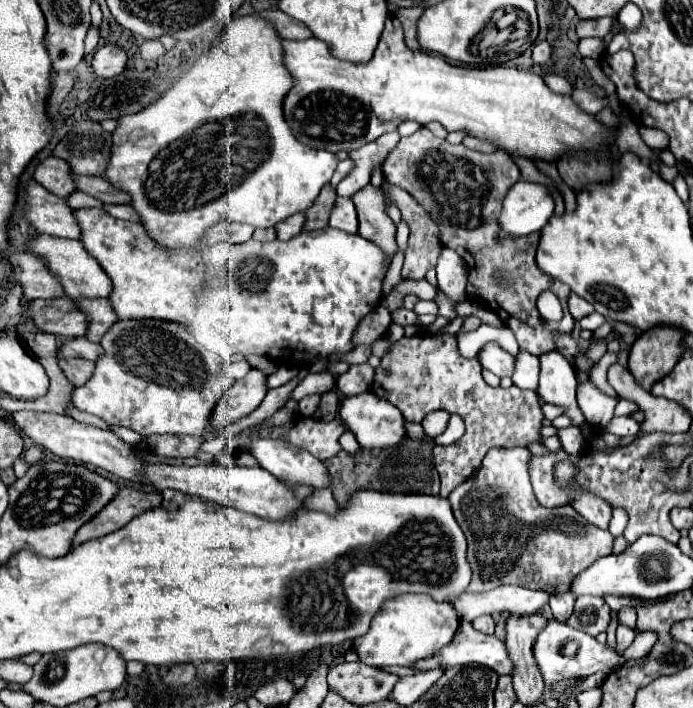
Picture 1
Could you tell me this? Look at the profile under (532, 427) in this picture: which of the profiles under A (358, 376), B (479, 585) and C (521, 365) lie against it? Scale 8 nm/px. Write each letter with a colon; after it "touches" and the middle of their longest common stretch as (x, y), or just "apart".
A: touches (373, 379)
B: touches (480, 464)
C: touches (524, 388)

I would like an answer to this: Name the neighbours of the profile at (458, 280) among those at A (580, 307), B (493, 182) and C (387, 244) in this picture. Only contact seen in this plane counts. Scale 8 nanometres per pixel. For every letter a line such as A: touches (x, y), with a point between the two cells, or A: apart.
A: apart
B: touches (461, 258)
C: apart

